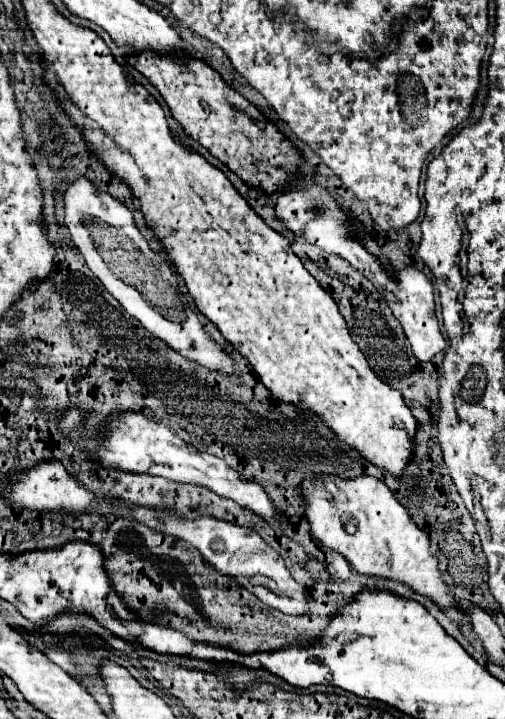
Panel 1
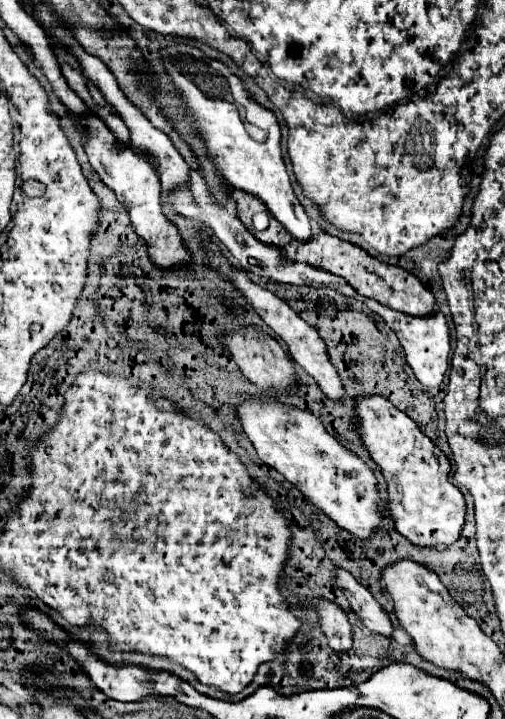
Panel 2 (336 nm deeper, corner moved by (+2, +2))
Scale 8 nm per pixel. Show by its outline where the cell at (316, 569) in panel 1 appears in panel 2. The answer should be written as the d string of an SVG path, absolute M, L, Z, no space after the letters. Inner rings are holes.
M336 569L336 583L344 591L344 595L350 601L354 613L360 617L360 621L372 633L378 633L378 635L384 635L384 637L392 637L394 635L394 627L392 627L392 621L390 621L386 609L366 591L366 587L362 587L344 569Z

